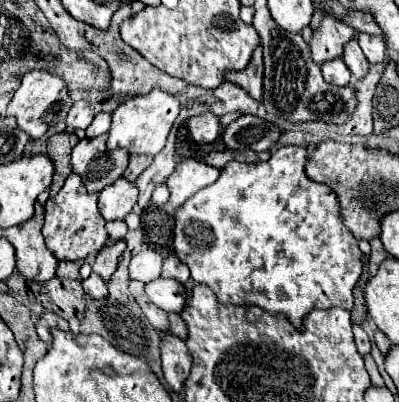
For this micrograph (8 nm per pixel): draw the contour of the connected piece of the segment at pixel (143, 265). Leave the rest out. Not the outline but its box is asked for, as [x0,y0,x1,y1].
[128,247,162,283]

